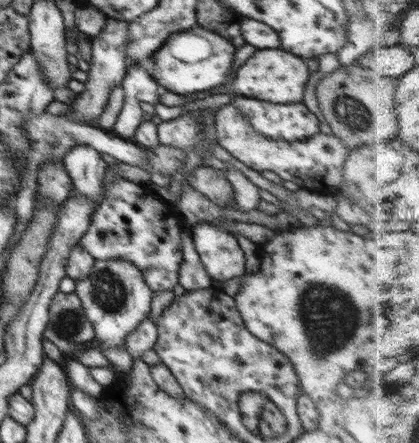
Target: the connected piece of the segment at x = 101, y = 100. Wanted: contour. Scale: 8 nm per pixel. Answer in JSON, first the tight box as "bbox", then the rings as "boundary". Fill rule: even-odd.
{"bbox":[66,18,129,125],"boundary":[[[107,18],[107,24],[101,34],[92,39],[92,64],[87,72],[88,80],[85,90],[77,94],[69,105],[69,114],[66,116],[70,121],[95,125],[99,115],[104,111],[112,89],[121,85],[127,72],[126,44],[128,43],[129,22],[124,20]]]}

